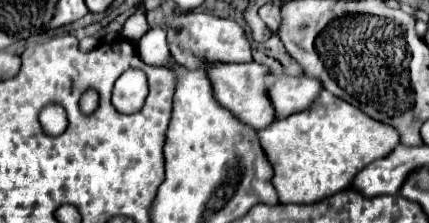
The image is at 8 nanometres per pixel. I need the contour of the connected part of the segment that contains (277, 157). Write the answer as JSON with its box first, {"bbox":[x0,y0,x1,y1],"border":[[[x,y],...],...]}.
{"bbox":[256,90,398,204],"border":[[[322,90],[318,98],[306,110],[286,116],[282,120],[274,120],[266,128],[256,130],[256,136],[274,170],[272,184],[282,204],[314,204],[314,202],[320,202],[322,198],[336,194],[350,186],[358,170],[390,154],[394,146],[398,146],[398,132],[394,128],[382,122],[374,122],[372,118],[366,118],[358,108],[350,106],[348,102],[342,102],[340,98],[334,98],[326,90]]]}

